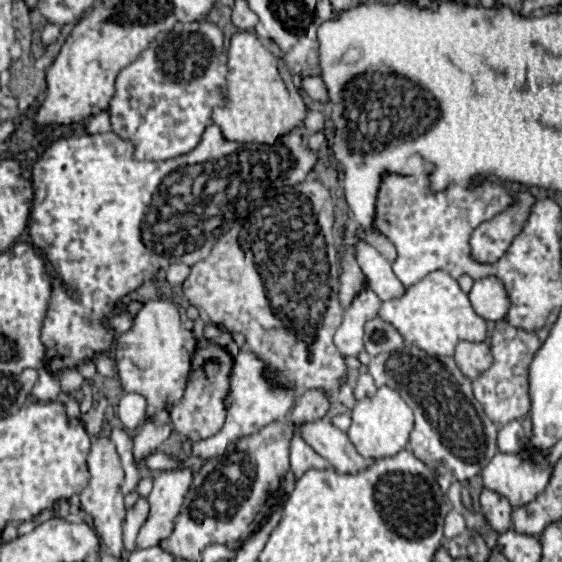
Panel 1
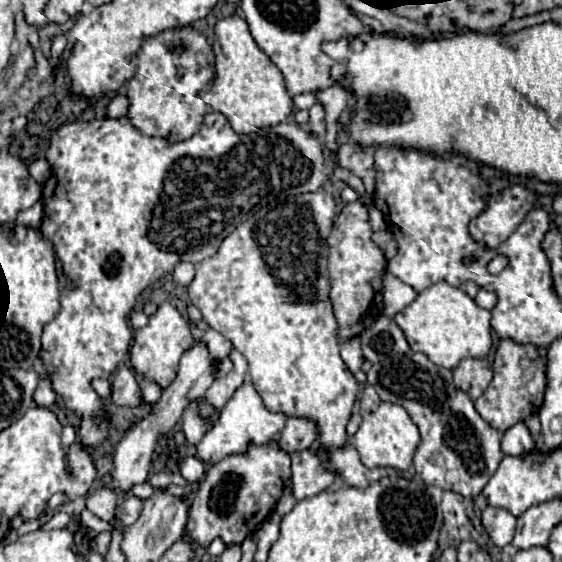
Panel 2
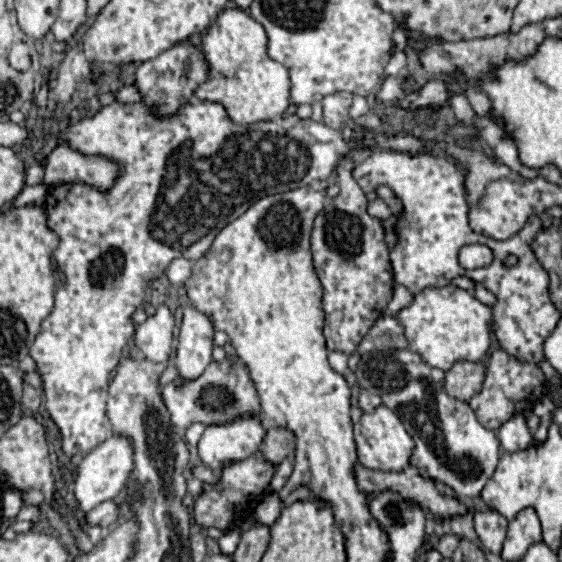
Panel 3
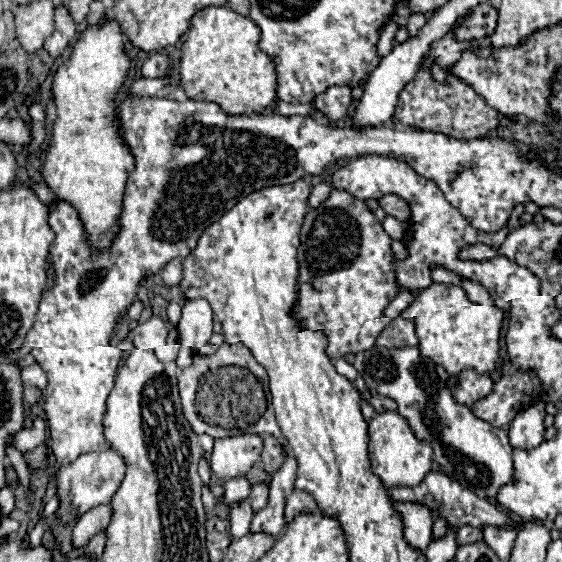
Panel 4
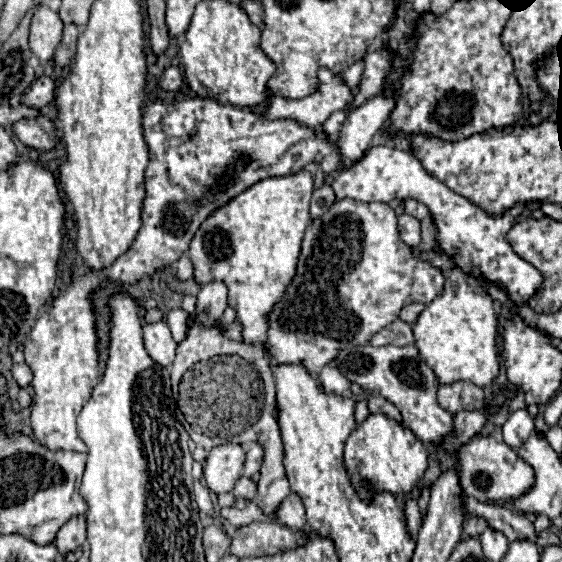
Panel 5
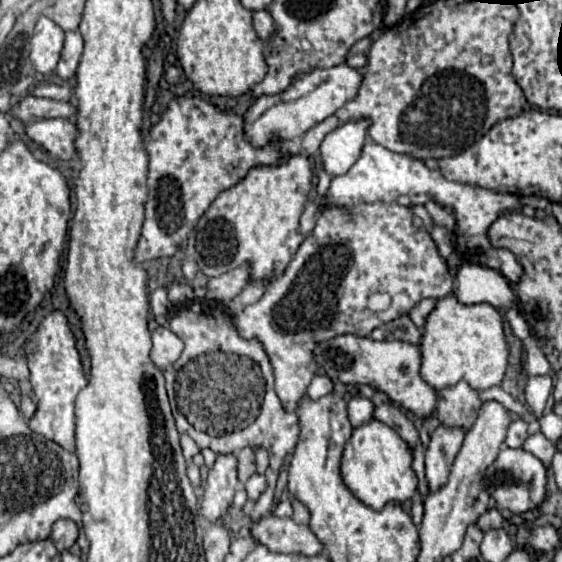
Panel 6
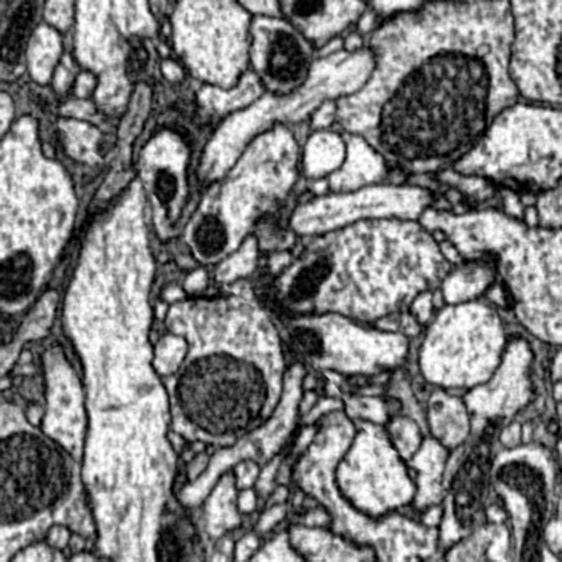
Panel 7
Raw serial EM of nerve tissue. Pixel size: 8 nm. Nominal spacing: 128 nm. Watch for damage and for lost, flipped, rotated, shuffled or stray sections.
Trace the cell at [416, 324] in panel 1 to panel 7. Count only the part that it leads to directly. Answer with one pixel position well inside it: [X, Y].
[462, 348]

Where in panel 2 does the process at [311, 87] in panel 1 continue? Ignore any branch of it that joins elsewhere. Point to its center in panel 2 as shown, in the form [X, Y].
[334, 99]

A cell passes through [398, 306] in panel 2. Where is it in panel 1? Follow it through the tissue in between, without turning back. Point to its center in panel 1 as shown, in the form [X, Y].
[380, 277]

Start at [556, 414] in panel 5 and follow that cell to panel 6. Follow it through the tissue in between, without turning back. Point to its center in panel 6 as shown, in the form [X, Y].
[561, 387]

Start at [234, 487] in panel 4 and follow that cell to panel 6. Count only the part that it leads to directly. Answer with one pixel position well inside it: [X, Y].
[257, 485]

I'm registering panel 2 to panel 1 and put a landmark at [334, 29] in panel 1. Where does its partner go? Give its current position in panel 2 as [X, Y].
[328, 31]

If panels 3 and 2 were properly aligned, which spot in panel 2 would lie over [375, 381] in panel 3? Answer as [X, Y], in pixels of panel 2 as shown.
[380, 384]

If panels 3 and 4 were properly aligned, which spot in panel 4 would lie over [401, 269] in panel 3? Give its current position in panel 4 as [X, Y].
[393, 270]

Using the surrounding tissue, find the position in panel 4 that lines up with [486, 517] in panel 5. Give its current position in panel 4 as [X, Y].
[494, 516]

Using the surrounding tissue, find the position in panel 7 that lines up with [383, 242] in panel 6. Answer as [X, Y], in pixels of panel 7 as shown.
[379, 238]

